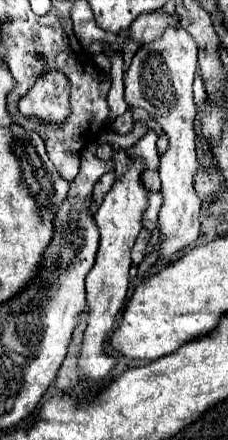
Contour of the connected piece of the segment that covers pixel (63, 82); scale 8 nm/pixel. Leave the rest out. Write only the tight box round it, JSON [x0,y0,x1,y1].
[18,71,70,125]

